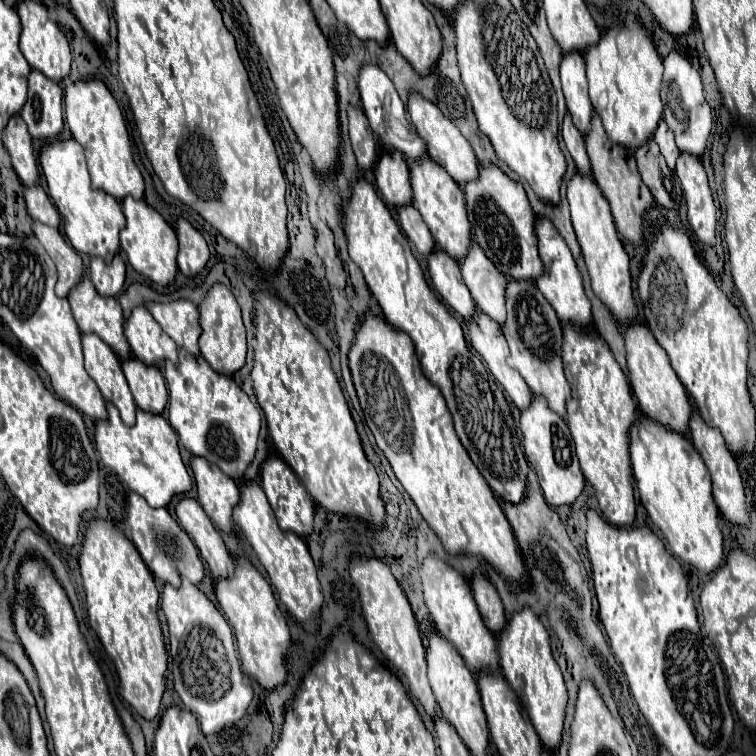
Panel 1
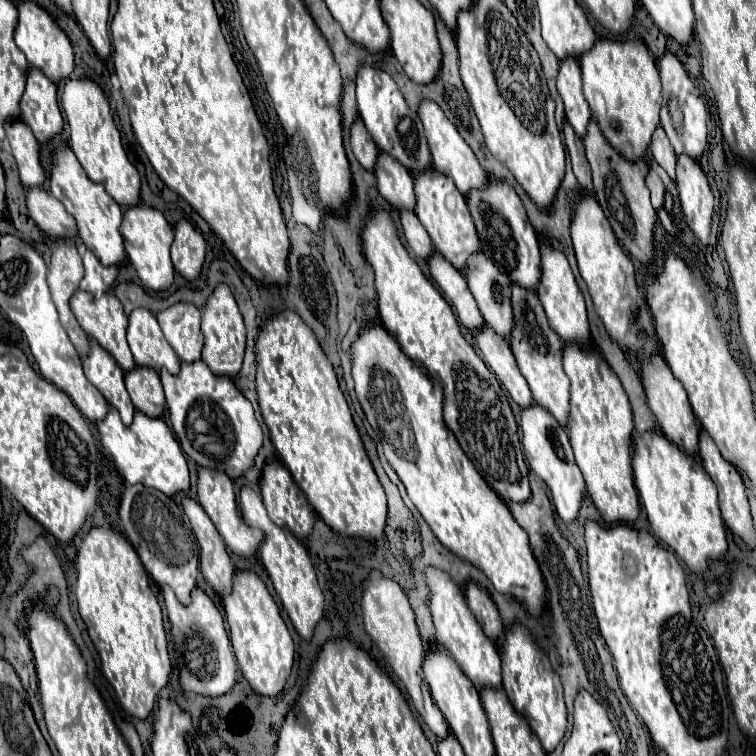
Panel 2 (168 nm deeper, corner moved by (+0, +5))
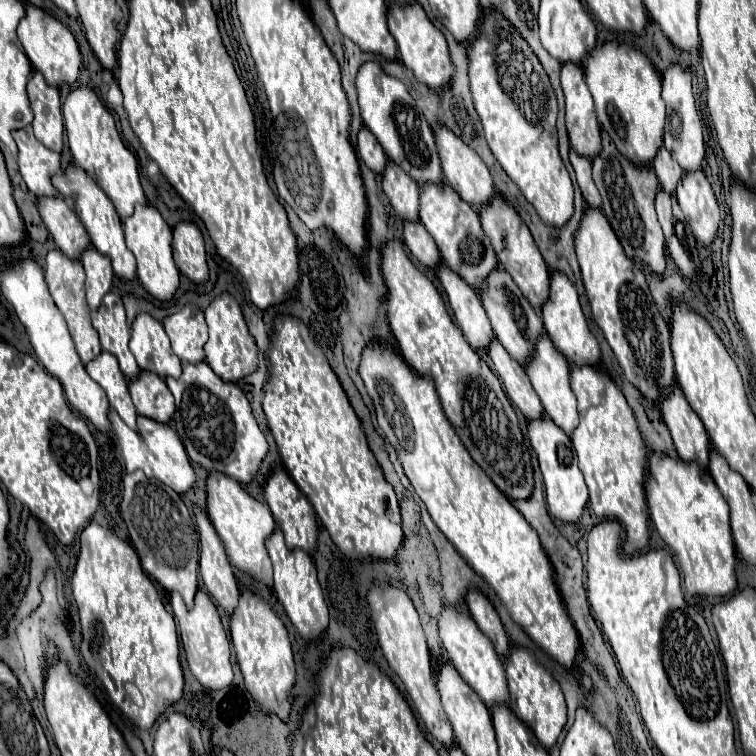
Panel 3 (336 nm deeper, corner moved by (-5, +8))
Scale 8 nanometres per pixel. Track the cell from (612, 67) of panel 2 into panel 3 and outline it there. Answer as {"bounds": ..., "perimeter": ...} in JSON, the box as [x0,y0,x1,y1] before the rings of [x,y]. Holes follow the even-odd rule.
{"bounds":[585,42,666,166],"perimeter":[[[607,42],[589,54],[585,80],[595,100],[599,124],[611,136],[617,150],[635,166],[651,164],[663,144],[666,106],[661,98],[661,78],[649,58],[631,46]]]}

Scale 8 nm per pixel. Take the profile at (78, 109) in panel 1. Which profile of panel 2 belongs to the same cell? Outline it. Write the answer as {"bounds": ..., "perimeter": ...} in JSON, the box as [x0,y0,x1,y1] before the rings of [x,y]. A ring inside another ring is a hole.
{"bounds":[62,79,140,207],"perimeter":[[[70,79],[62,93],[62,107],[70,125],[70,147],[76,153],[80,165],[88,177],[96,183],[102,183],[106,193],[120,205],[130,207],[140,201],[140,173],[128,161],[128,155],[122,147],[120,131],[114,123],[110,101],[102,87],[92,79]]]}

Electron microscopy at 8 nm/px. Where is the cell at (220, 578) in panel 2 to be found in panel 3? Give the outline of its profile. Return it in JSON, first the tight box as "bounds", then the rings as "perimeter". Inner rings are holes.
{"bounds":[195,508,239,614],"perimeter":[[[195,508],[195,518],[199,526],[199,540],[201,540],[201,554],[199,554],[199,572],[201,580],[215,604],[219,604],[227,614],[233,614],[237,608],[239,586],[233,576],[233,568],[227,560],[223,542],[217,538],[213,524],[209,522],[207,514]]]}

